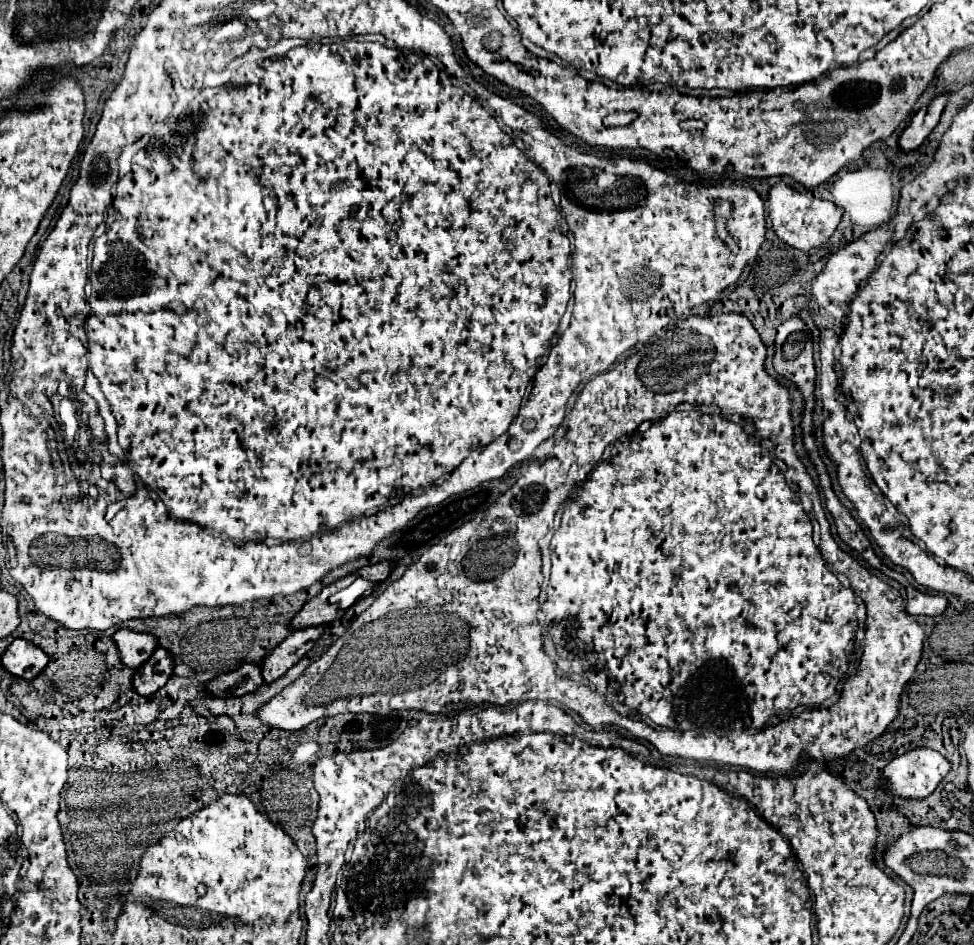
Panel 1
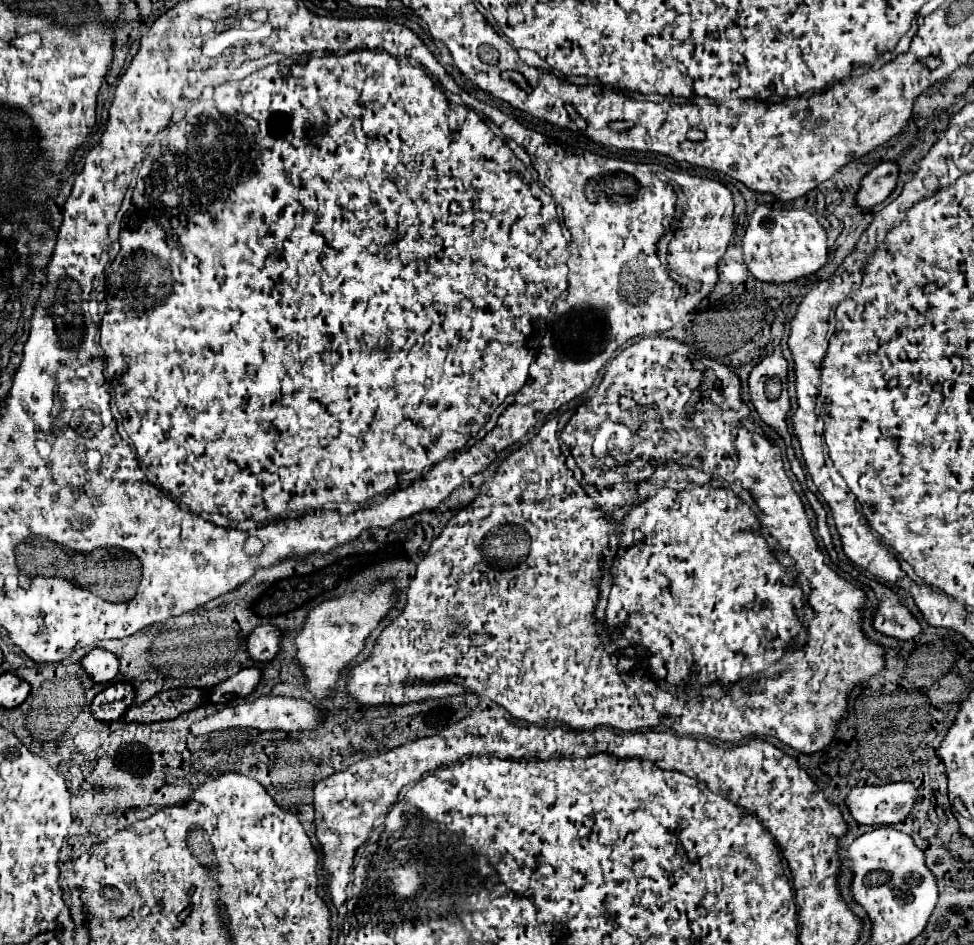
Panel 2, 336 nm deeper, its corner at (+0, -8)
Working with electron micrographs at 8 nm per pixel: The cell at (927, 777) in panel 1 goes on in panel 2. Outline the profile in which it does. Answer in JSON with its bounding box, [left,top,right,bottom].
[846,782,918,826]

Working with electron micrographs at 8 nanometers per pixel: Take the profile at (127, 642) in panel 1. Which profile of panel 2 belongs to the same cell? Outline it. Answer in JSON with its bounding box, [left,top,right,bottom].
[82,648,120,682]

